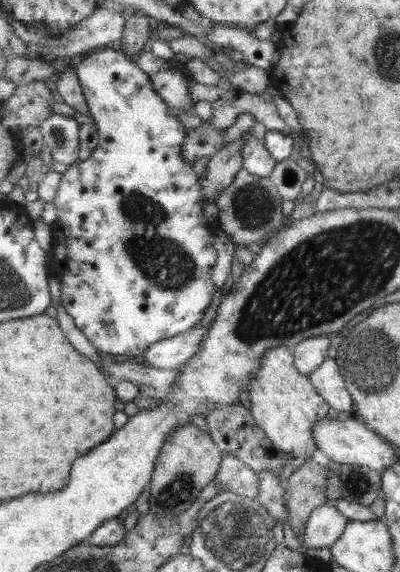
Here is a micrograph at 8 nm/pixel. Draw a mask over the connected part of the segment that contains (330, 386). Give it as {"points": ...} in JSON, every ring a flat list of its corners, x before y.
{"points":[[327,357,323,364,309,375,309,379,315,385,319,394,337,412,356,414,354,398,346,387,345,379,341,376,339,366,337,366,334,358]]}

